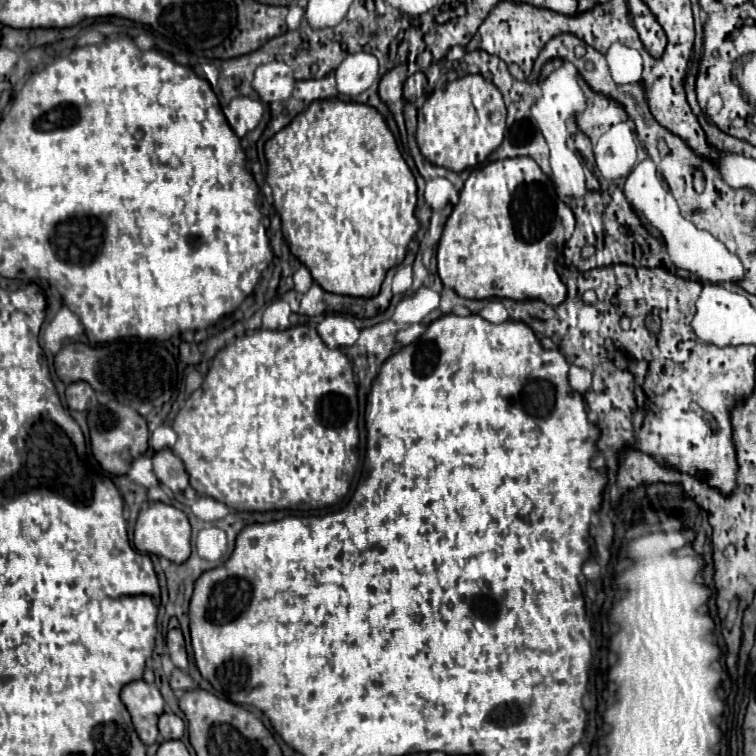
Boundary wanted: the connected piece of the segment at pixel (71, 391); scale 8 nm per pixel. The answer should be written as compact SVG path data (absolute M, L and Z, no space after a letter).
M74 382L66 388L66 404L70 410L86 410L94 400L94 390L88 382Z

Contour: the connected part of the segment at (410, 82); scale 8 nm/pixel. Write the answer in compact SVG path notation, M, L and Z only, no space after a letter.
M421 71L408 77L403 87L403 95L408 102L414 102L424 95L427 78Z

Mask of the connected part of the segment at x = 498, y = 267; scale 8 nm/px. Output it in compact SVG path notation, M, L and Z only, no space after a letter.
M530 156L474 168L440 238L438 274L442 284L470 300L536 298L558 306L566 298L566 284L556 272L556 258L572 236L574 224L572 210L556 196L552 180Z

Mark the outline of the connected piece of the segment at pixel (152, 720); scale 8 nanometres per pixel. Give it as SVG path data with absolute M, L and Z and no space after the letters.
M136 680L122 688L120 700L132 716L136 734L144 744L154 744L158 740L158 718L164 712L164 698L156 686Z

